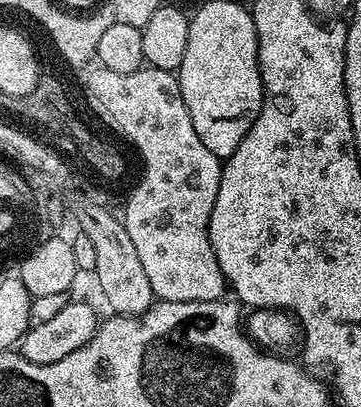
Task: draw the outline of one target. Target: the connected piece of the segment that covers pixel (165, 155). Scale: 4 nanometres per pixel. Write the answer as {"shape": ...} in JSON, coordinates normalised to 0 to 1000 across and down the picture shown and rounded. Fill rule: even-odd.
{"shape":[[[396,160],[371,184],[360,177],[263,182],[258,201],[249,201],[249,248],[260,253],[255,275],[283,280],[307,307],[382,349],[416,403],[393,464],[371,477],[368,496],[343,496],[343,543],[377,609],[377,629],[388,629],[388,649],[410,676],[410,698],[421,698],[429,735],[452,742],[607,740],[623,725],[615,720],[629,720],[632,695],[620,668],[609,668],[598,619],[587,619],[582,533],[587,501],[598,501],[598,472],[609,472],[615,398],[576,373],[576,364],[565,364],[565,344],[543,334],[532,285],[521,285],[521,265],[499,226],[490,179]]]}

